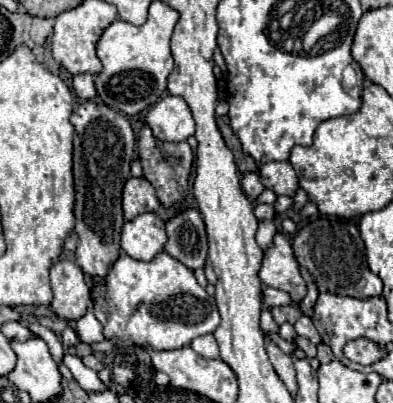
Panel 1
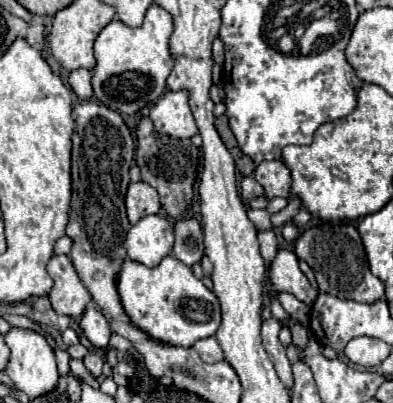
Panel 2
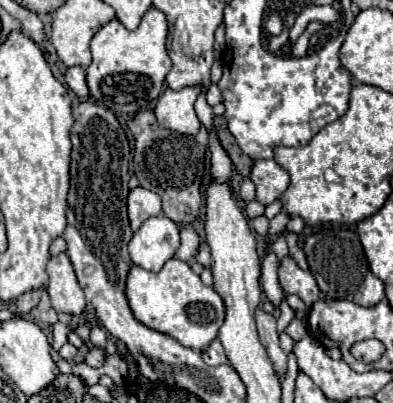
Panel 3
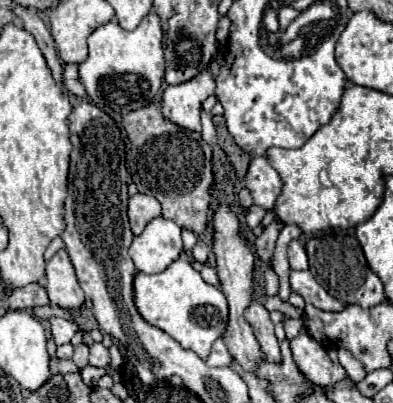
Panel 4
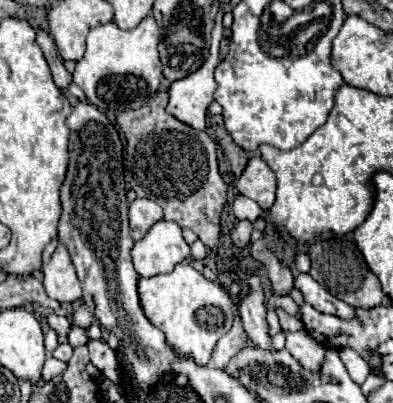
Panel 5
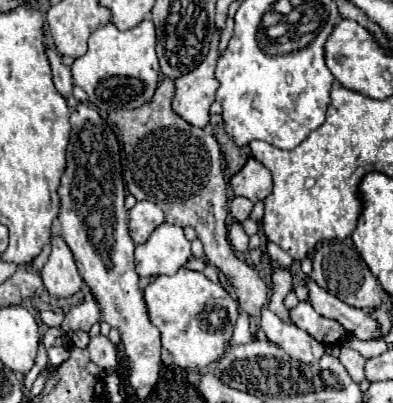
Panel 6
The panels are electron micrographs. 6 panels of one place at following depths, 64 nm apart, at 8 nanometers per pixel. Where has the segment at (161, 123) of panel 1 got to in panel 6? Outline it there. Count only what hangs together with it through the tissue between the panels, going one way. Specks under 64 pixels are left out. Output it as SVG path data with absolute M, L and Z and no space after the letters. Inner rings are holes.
M214 34L208 56L188 74L176 78L176 96L172 108L192 126L206 128L210 106L216 98L218 80L214 78L214 68L218 60L218 34Z

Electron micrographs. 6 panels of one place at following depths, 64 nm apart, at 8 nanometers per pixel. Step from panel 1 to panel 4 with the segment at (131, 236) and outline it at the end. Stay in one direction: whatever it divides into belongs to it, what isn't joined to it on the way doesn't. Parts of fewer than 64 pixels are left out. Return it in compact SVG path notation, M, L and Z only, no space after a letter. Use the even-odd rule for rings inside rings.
M154 218L130 246L130 258L138 272L164 272L176 258L184 254L180 226L166 218Z

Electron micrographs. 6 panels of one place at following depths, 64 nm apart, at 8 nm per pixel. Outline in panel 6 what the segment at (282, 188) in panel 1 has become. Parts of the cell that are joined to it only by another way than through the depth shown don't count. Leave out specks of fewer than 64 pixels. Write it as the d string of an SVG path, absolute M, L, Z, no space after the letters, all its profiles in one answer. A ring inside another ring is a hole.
M248 158L244 168L232 176L230 186L236 196L244 196L252 202L262 202L272 192L272 174L254 158Z

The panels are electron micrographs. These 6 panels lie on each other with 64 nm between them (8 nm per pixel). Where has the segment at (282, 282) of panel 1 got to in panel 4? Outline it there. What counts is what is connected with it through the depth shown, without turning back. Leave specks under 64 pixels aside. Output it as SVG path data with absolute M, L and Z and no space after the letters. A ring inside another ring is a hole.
M292 270L290 272L290 288L294 292L298 292L306 304L312 304L320 310L326 310L326 312L338 312L338 310L344 310L346 306L336 300L334 296L330 296L316 280L310 272L296 272Z

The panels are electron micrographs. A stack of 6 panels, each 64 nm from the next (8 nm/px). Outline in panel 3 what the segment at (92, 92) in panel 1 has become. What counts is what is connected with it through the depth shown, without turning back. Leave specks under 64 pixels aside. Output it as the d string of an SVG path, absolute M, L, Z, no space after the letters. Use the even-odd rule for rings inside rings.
M72 66L72 68L68 68L66 74L64 74L64 78L66 78L68 88L72 90L76 96L80 96L80 98L88 98L88 96L90 96L90 94L88 94L88 86L86 86L86 74L84 74L84 68L82 68L82 66Z

